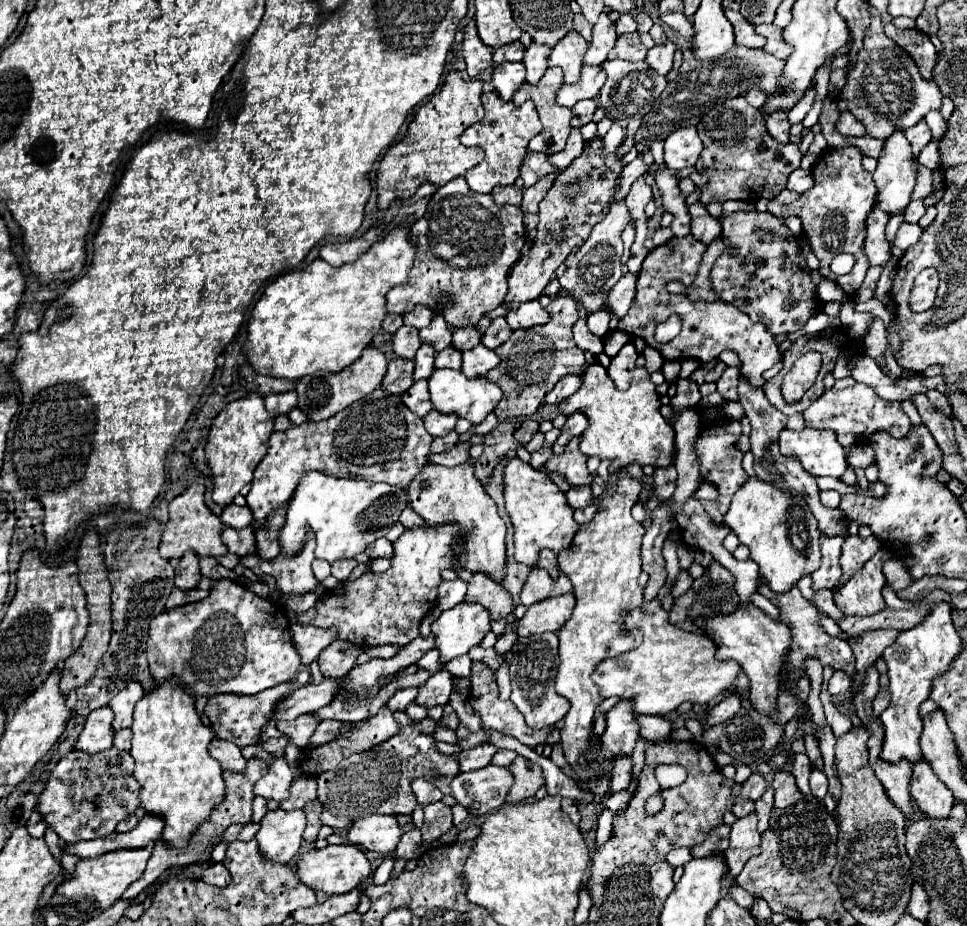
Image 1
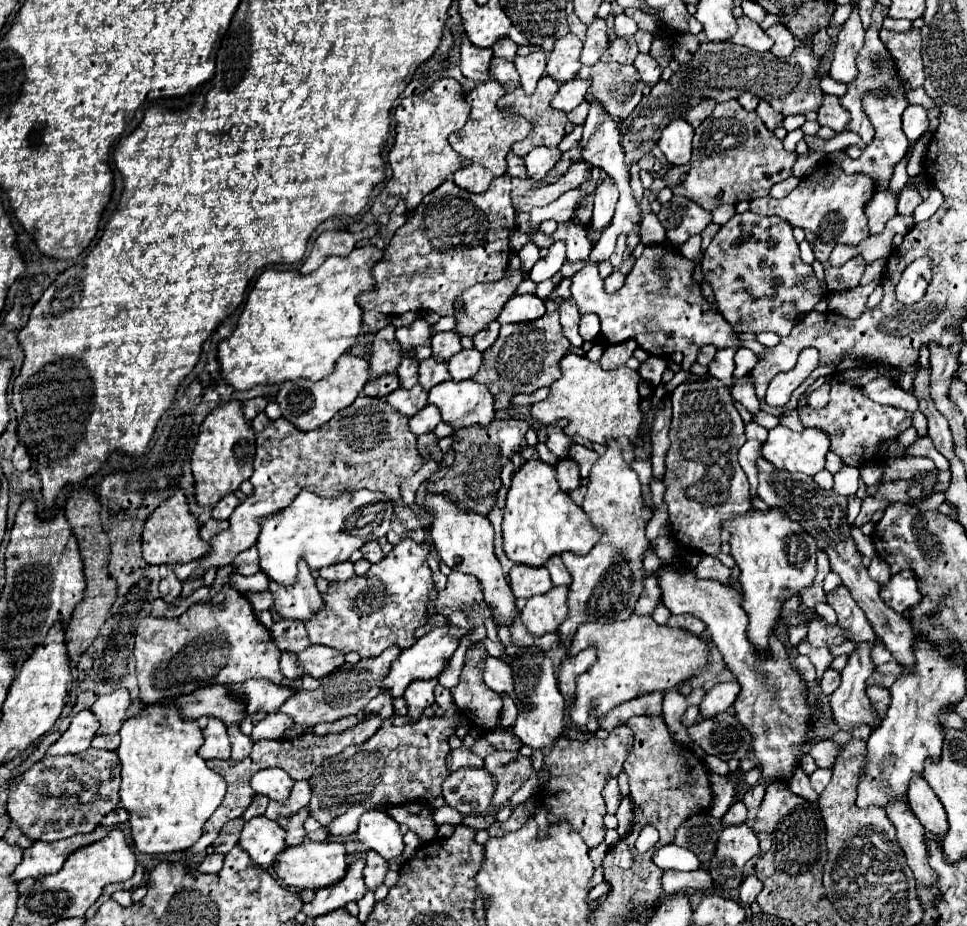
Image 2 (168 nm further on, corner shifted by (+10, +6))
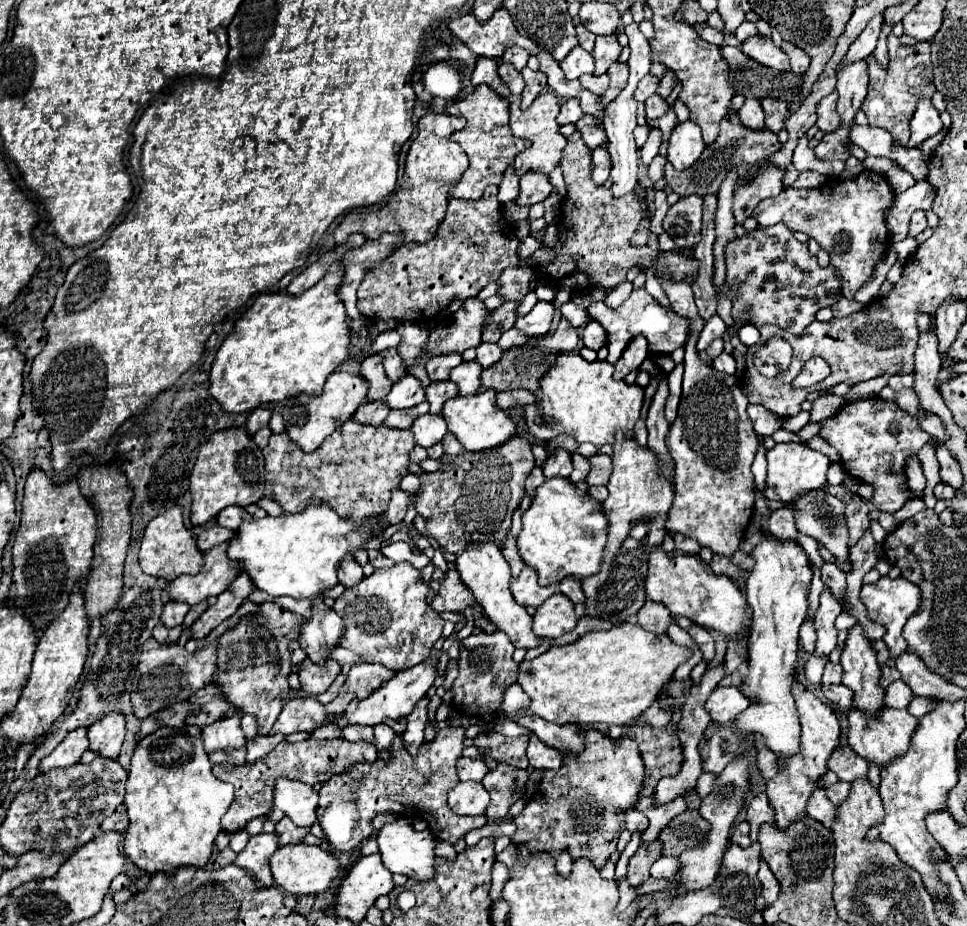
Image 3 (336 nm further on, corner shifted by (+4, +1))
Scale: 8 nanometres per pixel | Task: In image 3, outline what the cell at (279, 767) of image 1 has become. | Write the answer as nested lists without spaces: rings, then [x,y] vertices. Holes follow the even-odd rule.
[[[278,779],[274,789],[274,807],[284,811],[298,827],[312,827],[316,823],[318,793],[300,781]]]

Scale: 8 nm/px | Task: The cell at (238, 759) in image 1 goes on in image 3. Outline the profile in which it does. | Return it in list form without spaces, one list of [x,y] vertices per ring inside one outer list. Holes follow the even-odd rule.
[[[230,715],[212,725],[204,725],[202,741],[204,741],[206,751],[218,751],[218,749],[226,749],[226,747],[234,747],[234,749],[244,747],[246,737],[240,727],[240,717]]]

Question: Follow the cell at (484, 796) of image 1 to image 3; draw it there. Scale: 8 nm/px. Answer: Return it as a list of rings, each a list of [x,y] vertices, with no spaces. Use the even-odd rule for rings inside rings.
[[[458,783],[448,793],[448,805],[456,815],[484,815],[488,803],[490,795],[482,783]]]

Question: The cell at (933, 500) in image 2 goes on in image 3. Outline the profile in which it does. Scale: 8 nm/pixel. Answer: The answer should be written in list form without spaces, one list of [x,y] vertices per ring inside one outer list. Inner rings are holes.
[[[914,497],[914,499],[910,499],[910,501],[900,509],[900,511],[894,513],[894,519],[896,519],[898,523],[904,523],[904,519],[910,519],[912,515],[916,515],[916,513],[922,511],[922,509],[926,509],[924,501],[922,501],[920,497]]]

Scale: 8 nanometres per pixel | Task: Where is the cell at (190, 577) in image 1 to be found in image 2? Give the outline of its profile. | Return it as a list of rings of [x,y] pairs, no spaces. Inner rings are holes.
[[[168,570],[166,578],[162,578],[162,582],[160,582],[160,596],[166,602],[172,602],[176,596],[180,596],[180,590],[182,590],[182,582],[176,578],[176,574],[172,570]]]

